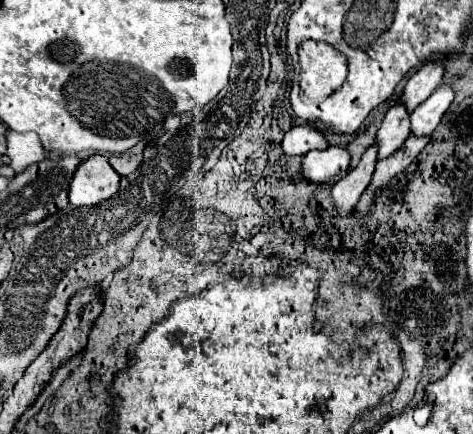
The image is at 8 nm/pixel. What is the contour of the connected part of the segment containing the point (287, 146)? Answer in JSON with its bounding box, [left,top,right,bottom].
[282,123,328,157]

